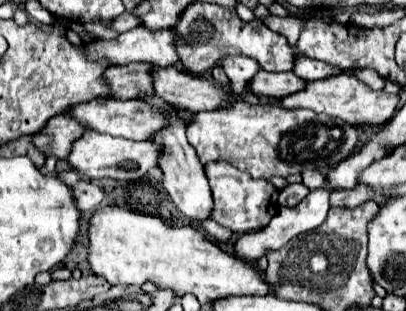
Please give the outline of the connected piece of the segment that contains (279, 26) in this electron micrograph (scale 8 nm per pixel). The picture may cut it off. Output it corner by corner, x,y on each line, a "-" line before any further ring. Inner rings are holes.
267,16
263,18
263,24
267,28
271,28
273,32
279,32
283,34
289,44
295,44
297,38
299,38
299,32
303,28
303,20
299,16
285,16
285,18
279,18
279,16

